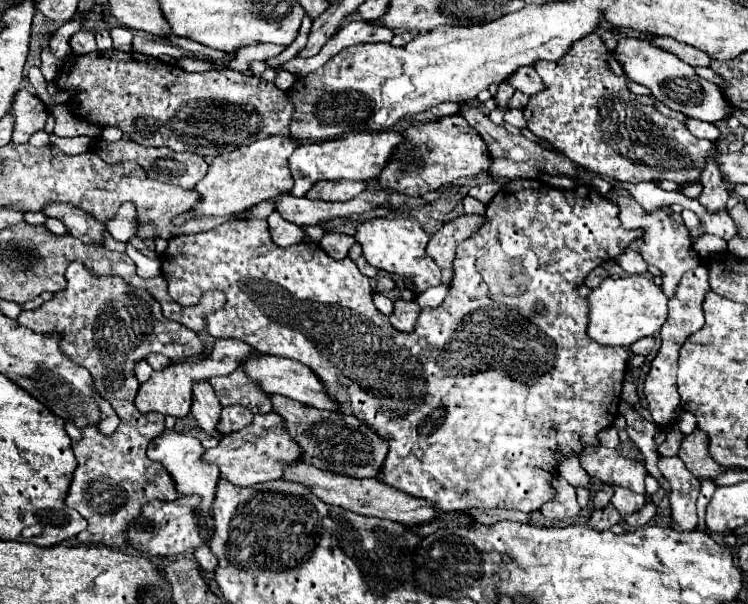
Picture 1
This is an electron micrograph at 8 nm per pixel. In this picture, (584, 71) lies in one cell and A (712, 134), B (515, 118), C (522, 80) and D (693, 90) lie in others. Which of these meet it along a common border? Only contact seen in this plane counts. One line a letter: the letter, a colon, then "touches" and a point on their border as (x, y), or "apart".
A: touches (696, 136)
B: touches (524, 117)
C: touches (540, 78)
D: touches (621, 65)

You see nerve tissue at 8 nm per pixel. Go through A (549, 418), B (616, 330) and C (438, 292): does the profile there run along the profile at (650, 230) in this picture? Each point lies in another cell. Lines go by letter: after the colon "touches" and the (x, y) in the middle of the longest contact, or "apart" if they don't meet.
A: touches (621, 221)
B: touches (664, 292)
C: apart

